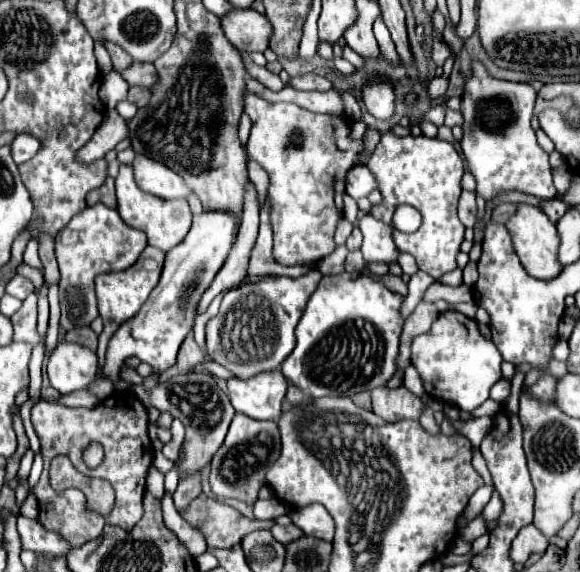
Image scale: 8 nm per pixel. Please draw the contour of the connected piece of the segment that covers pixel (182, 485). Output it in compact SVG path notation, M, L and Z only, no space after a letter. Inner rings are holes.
M200 471L194 473L194 475L188 475L184 479L180 479L178 483L178 489L174 493L174 503L176 503L176 509L182 511L184 507L188 507L188 503L192 499L196 499L196 495L202 493L202 487L200 487Z

